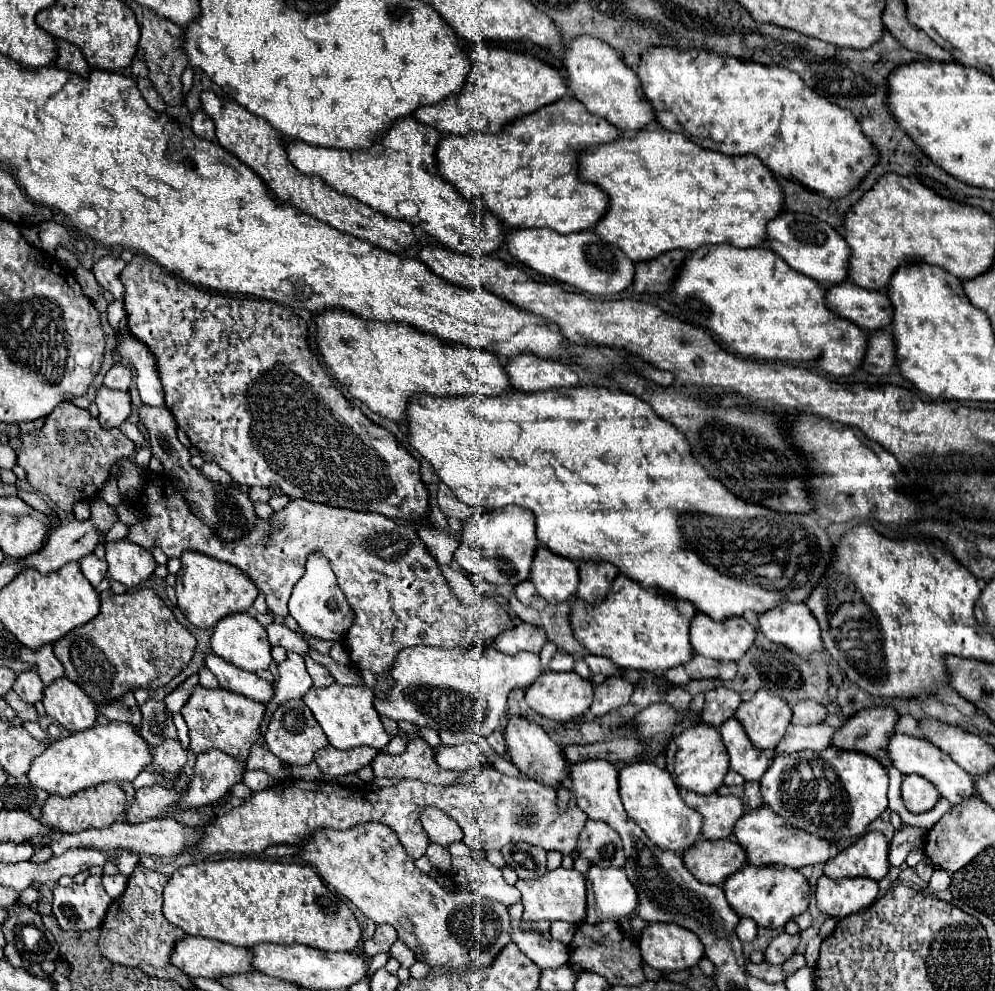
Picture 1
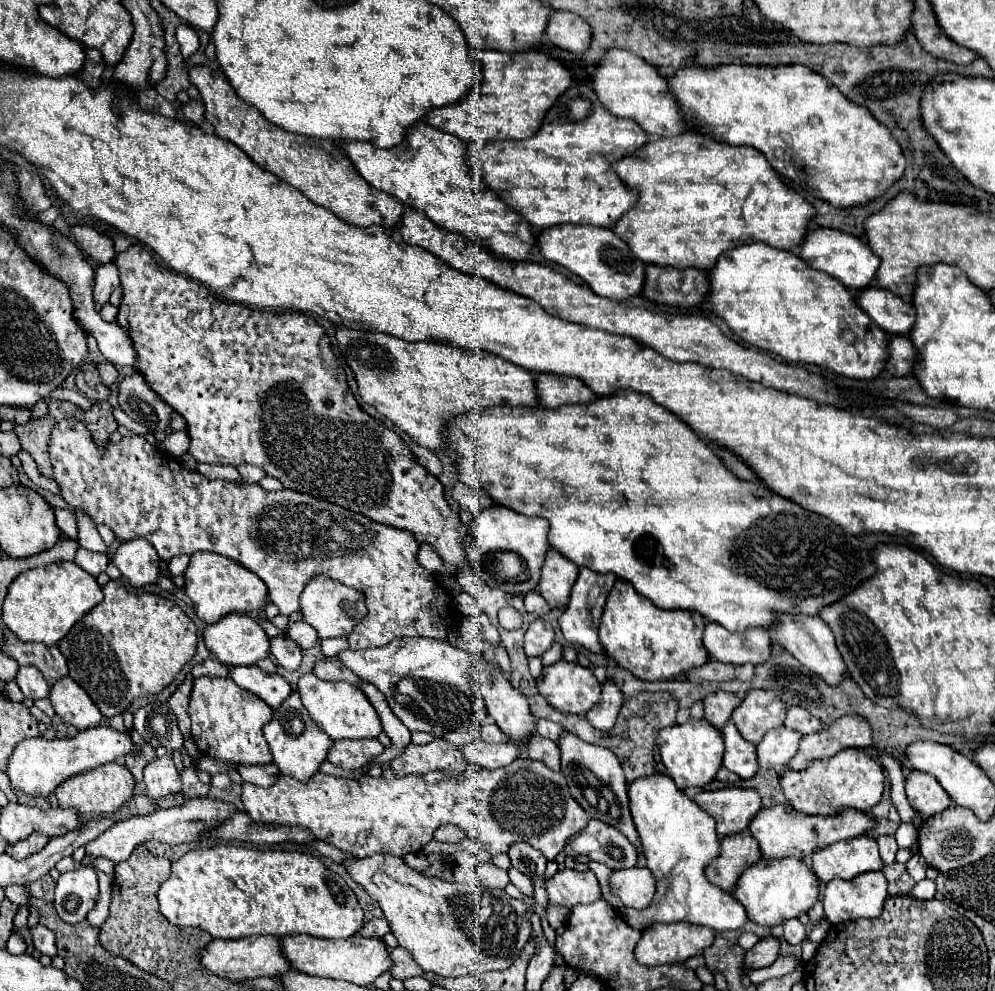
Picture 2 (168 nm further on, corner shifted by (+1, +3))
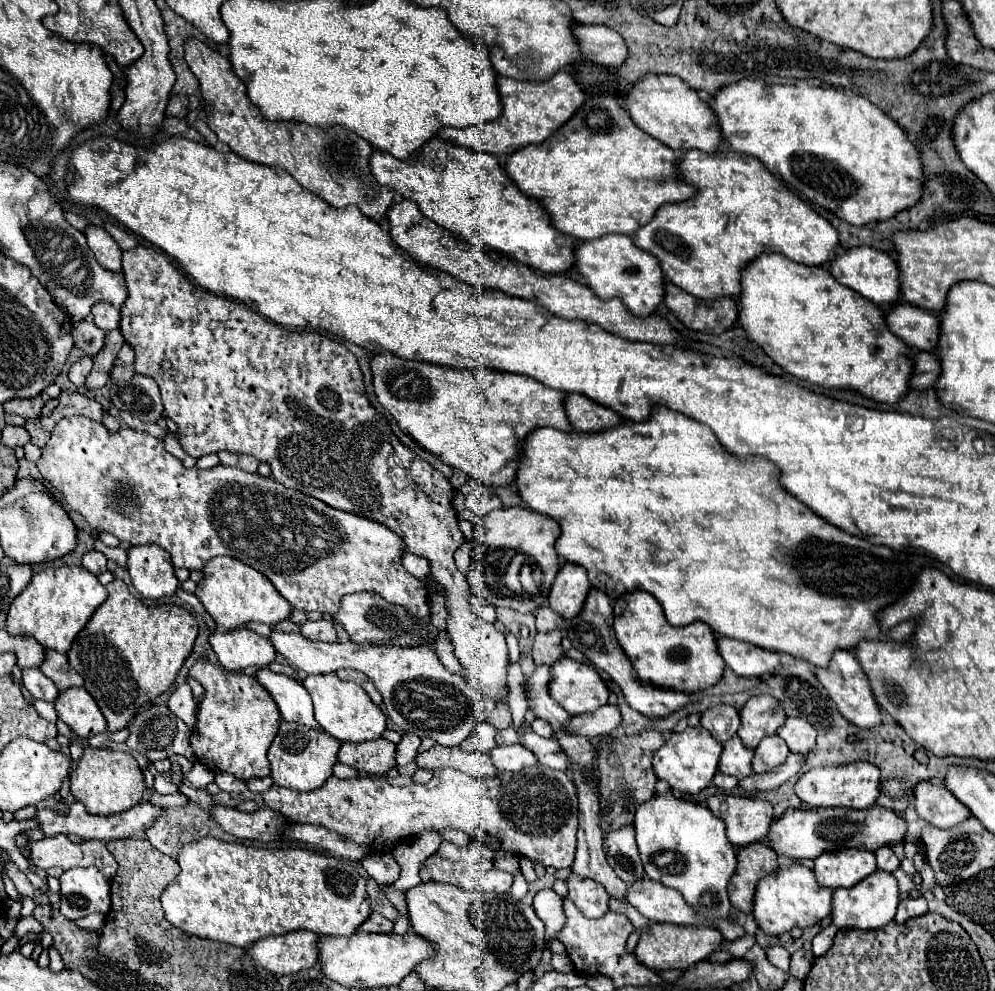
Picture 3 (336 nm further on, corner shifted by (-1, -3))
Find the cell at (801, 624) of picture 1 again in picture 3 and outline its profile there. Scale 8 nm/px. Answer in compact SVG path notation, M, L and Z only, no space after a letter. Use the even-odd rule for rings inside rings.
M837 650L829 662L827 668L817 668L815 670L817 680L825 686L825 690L829 692L829 696L833 698L833 702L837 704L837 710L853 724L857 724L859 728L875 728L883 722L883 716L879 712L879 706L871 694L871 686L869 680L865 676L865 672L861 670L859 662L855 660L855 656L849 650Z

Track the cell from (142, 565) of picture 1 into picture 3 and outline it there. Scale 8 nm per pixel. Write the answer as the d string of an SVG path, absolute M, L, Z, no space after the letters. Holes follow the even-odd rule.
M131 546L127 550L127 572L135 590L143 598L171 596L179 582L173 572L171 558L159 546Z

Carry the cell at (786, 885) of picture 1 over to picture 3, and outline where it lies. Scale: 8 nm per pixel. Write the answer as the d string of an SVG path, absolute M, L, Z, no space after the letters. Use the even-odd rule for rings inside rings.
M791 864L789 868L779 868L773 874L767 874L757 882L755 898L753 898L753 916L757 926L765 934L779 936L783 932L791 932L793 928L807 928L821 922L831 914L831 888L823 888L817 884L813 870Z

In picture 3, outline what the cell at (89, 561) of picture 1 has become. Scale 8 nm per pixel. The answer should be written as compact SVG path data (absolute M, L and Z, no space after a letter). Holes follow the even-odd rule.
M95 550L87 552L87 554L81 558L81 564L83 564L83 568L87 568L89 572L93 572L95 576L107 570L107 558L105 558L101 552L95 552Z

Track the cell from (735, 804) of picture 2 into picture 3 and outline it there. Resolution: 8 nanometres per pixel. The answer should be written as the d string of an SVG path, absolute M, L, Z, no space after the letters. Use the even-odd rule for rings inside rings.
M715 794L707 800L707 808L725 822L727 838L733 846L759 842L767 836L773 822L773 808L767 800Z

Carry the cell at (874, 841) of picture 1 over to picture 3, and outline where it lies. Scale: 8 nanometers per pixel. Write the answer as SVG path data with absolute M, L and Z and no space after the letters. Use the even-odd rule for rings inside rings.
M843 848L837 852L825 852L815 858L817 882L825 888L851 888L877 870L875 854L867 850Z

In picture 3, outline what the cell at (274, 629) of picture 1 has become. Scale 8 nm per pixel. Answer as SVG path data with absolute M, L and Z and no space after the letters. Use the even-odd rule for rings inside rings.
M307 620L305 624L301 624L299 632L309 640L319 640L319 642L337 640L337 632L335 632L335 626L331 620Z

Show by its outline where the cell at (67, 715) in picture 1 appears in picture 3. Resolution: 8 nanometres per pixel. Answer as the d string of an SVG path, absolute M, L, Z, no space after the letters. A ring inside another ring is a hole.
M67 688L59 692L55 710L59 718L81 738L91 738L107 730L99 706L91 700L85 688Z

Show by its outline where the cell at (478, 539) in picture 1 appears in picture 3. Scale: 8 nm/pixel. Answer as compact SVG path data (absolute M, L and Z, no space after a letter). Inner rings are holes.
M521 506L499 508L499 510L493 510L487 516L483 516L479 520L479 524L475 526L471 556L479 558L485 552L501 550L501 548L525 552L527 556L535 558L535 562L539 564L539 568L543 572L543 592L547 592L553 584L557 570L559 570L559 560L557 560L557 554L553 548L557 536L559 536L559 524L549 516L543 516L539 512L531 512L529 508L521 508Z

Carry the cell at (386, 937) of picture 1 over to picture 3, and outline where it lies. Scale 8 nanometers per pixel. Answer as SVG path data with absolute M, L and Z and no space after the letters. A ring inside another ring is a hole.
M371 914L363 924L361 924L361 930L363 932L369 932L369 934L387 934L393 930L393 922L379 916L379 914Z

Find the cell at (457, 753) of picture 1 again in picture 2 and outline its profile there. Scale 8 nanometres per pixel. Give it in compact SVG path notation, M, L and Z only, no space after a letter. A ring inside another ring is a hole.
M473 742L469 746L463 746L461 750L471 764L477 764L487 770L507 766L509 762L513 762L519 756L519 746L515 742L505 742L505 744Z

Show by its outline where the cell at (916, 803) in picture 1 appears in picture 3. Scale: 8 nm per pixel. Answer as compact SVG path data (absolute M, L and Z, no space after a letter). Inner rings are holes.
M919 782L913 796L917 814L937 828L953 828L971 816L969 808L963 806L941 782Z

